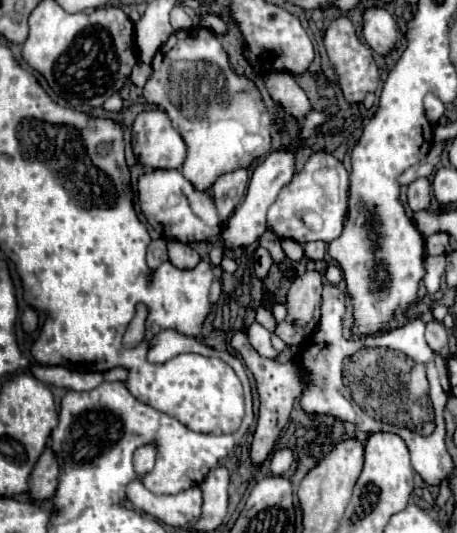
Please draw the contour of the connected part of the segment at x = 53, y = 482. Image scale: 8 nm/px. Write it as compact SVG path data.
M47 447L43 451L43 455L37 459L31 475L29 475L29 495L33 501L47 501L53 497L55 487L57 487L57 473L59 473L59 465L57 459L51 451L51 447Z

